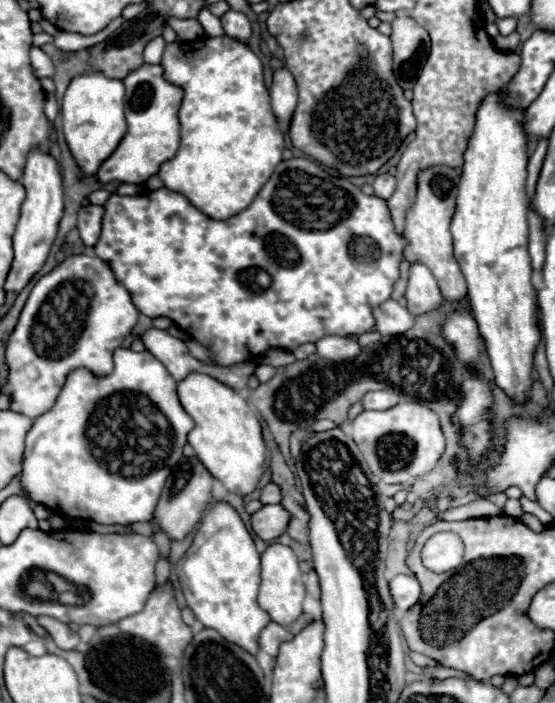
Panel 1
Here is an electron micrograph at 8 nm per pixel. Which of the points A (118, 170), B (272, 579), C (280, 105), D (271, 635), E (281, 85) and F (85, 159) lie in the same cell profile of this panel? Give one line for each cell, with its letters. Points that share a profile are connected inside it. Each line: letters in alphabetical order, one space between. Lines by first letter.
A
B
C E
D
F

